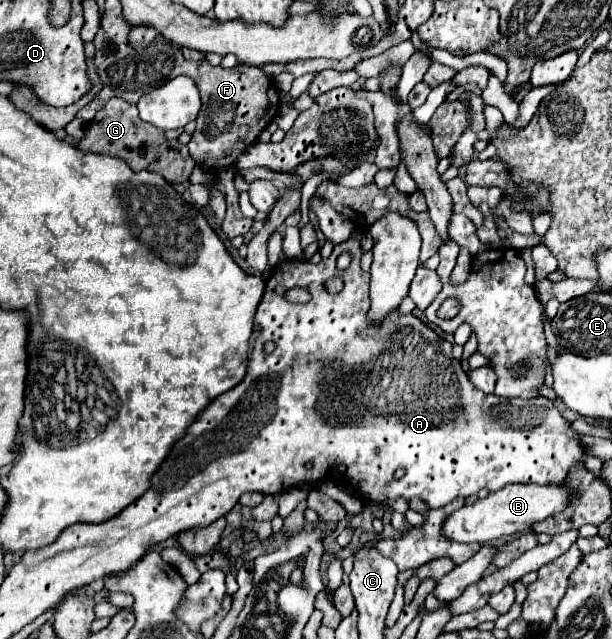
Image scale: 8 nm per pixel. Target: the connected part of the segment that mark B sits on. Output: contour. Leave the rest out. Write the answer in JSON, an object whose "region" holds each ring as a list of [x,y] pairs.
{"region":[[[506,485],[494,493],[490,493],[486,499],[478,499],[474,505],[462,507],[450,515],[444,523],[444,535],[454,541],[462,543],[490,543],[508,535],[530,531],[534,523],[544,521],[546,517],[552,517],[560,511],[564,511],[570,501],[574,499],[574,493],[566,489],[564,485],[558,487],[530,487],[530,485]]]}

